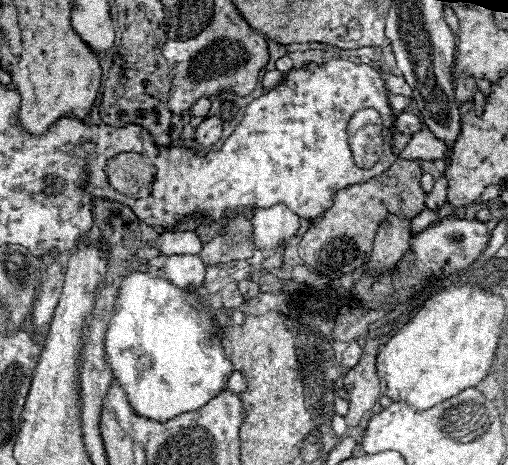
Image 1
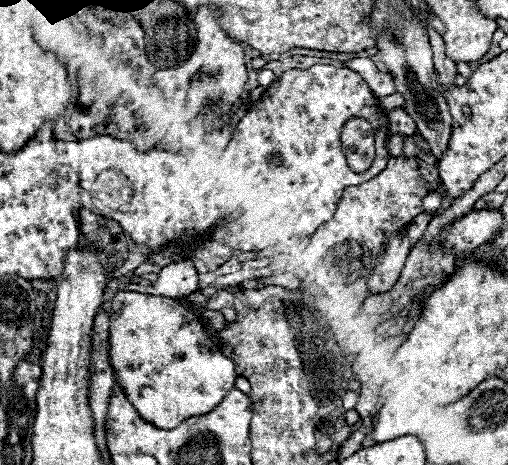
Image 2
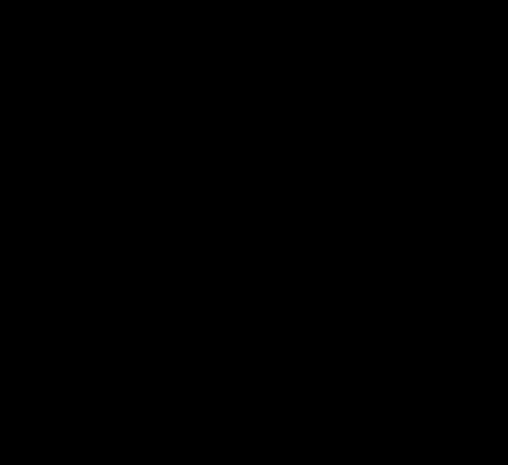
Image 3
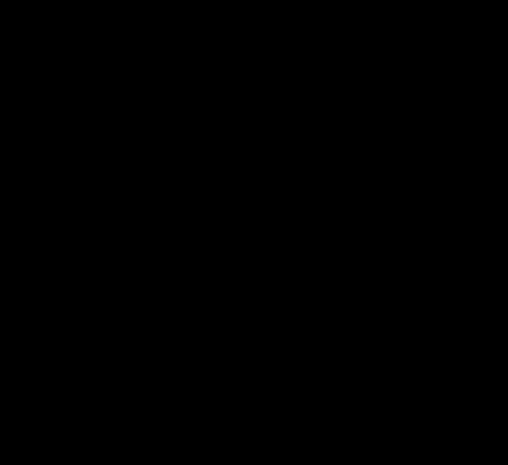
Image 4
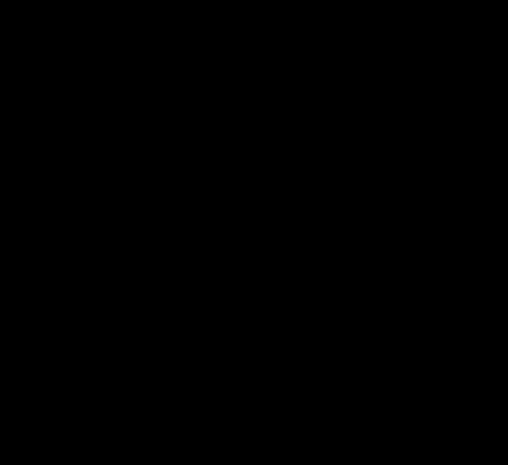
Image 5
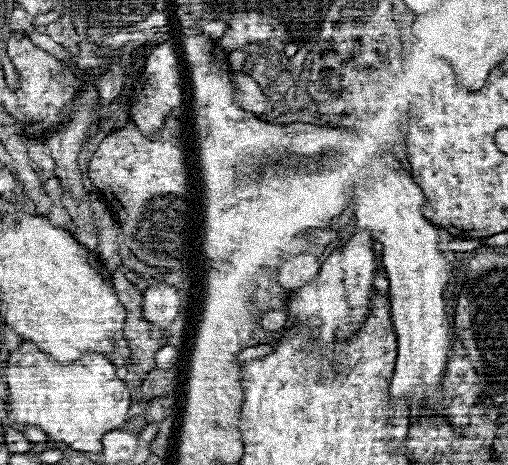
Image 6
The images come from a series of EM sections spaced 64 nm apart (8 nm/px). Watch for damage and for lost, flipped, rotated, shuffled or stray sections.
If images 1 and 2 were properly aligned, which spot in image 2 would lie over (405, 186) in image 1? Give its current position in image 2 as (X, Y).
(401, 185)

